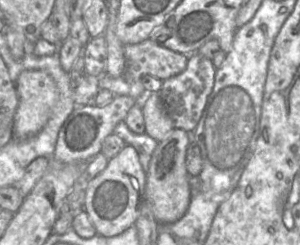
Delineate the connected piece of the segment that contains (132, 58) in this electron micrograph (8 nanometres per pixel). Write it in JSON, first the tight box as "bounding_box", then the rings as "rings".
{"bounding_box":[98,39,188,107],"rings":[[[149,39],[138,44],[126,45],[124,47],[124,57],[125,67],[123,74],[117,78],[109,75],[101,76],[98,87],[99,90],[108,90],[115,95],[130,96],[137,100],[137,105],[140,107],[142,107],[142,101],[147,96],[147,93],[151,93],[145,90],[142,84],[141,79],[143,76],[149,75],[164,81],[185,71],[188,62],[187,55],[162,47]]]}

